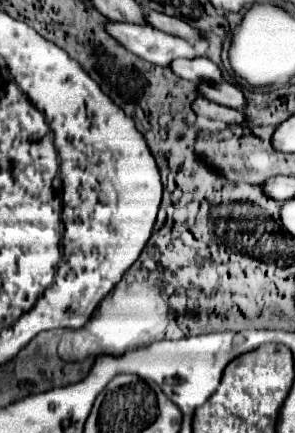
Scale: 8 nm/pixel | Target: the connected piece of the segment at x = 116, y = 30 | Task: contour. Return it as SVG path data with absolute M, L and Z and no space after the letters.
M107 21L105 29L127 51L135 53L137 57L141 57L153 65L167 67L173 59L197 57L193 47L185 39L171 37L169 33L163 33L151 25L131 25L131 23Z

